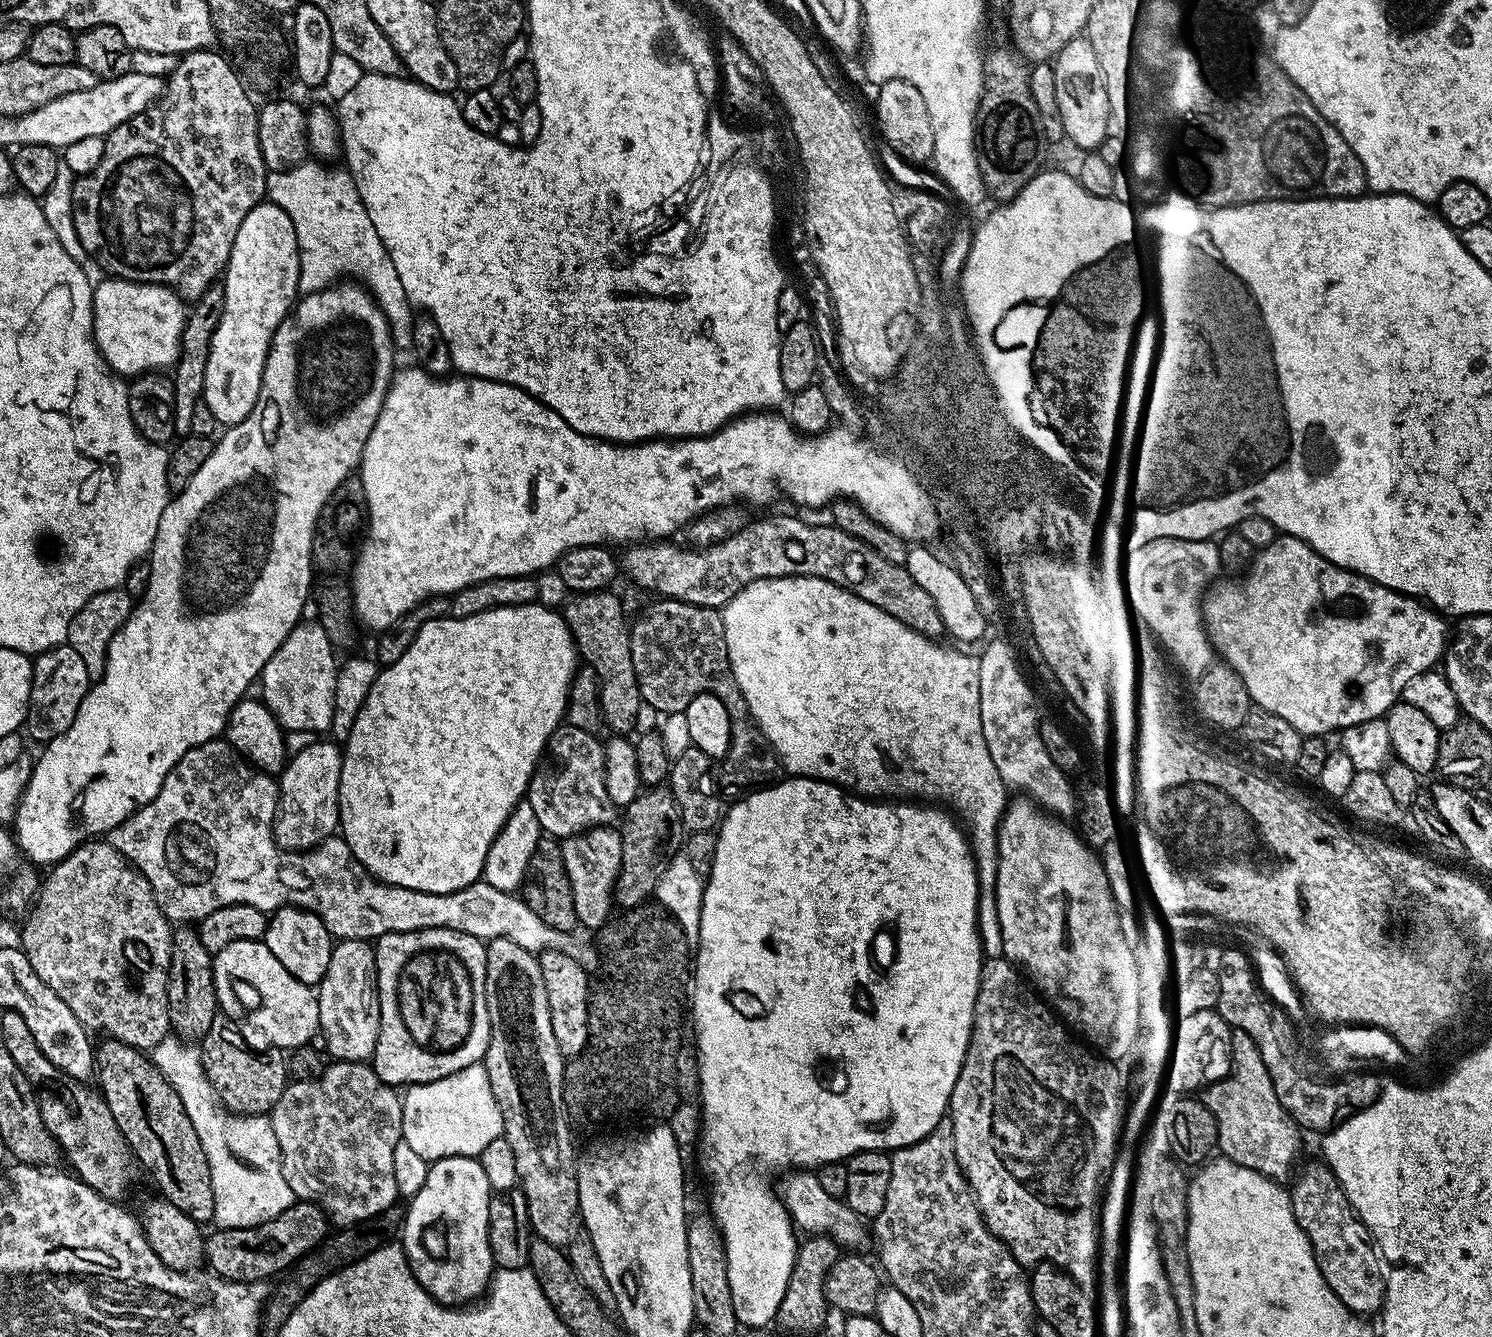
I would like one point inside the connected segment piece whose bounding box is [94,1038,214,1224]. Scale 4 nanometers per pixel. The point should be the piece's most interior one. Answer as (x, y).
(149, 1112)

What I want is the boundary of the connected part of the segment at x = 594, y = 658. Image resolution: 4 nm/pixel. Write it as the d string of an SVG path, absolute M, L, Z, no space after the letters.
M577 592L569 595L562 608L564 621L572 631L579 659L594 670L600 680L600 714L616 734L628 734L636 727L641 702L634 674L634 658L630 654L630 620L624 617L624 604L612 593Z

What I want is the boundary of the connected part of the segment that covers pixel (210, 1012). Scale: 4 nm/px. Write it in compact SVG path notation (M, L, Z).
M180 926L172 934L172 956L168 971L168 1023L177 1037L188 1042L203 1041L210 1026L218 1019L216 991L212 981L213 953L202 946L199 931Z

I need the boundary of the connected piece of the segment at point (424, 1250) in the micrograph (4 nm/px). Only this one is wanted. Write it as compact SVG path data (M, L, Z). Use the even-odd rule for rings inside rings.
M451 1156L450 1158L442 1158L441 1160L435 1161L429 1167L428 1173L426 1174L426 1182L423 1183L422 1188L418 1190L416 1196L411 1197L409 1204L412 1205L409 1206L408 1213L404 1216L404 1240L402 1239L402 1247L408 1259L408 1264L412 1268L414 1278L440 1304L468 1306L473 1302L479 1301L487 1293L494 1271L492 1255L490 1254L490 1242L488 1241L489 1195L488 1179L486 1178L486 1172L482 1170L479 1159L471 1156Z

